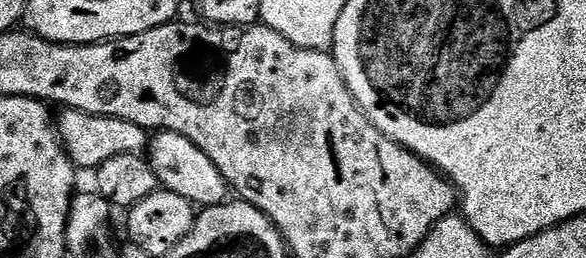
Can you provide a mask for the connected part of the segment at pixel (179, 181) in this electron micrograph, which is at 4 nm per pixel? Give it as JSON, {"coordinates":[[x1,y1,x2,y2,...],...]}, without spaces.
{"coordinates":[[166,129,154,132,147,146,147,160,155,171,160,188,175,195,183,195,183,199,192,201,194,206,220,205,226,200,227,186,224,175,219,171,219,167,215,167,215,163,211,163,204,151,191,143,191,139]]}

